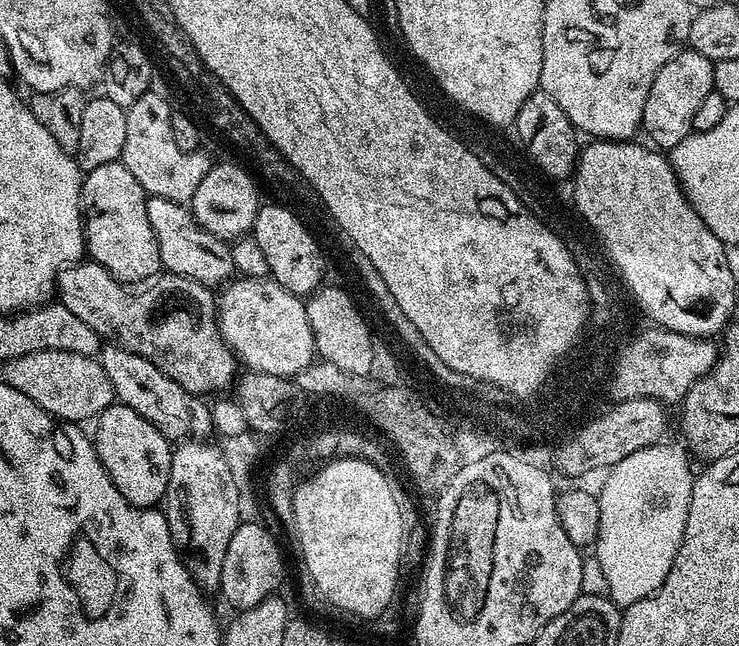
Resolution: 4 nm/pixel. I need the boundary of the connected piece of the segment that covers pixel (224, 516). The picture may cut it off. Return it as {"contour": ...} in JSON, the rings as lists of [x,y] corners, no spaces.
{"contour":[[[185,439],[173,447],[170,482],[166,486],[162,511],[168,519],[168,530],[181,560],[184,561],[184,568],[191,574],[195,584],[200,585],[205,593],[212,594],[220,586],[222,561],[228,556],[226,546],[230,546],[230,538],[234,538],[234,530],[241,521],[238,516],[238,490],[235,489],[234,480],[227,466],[229,457],[208,443],[212,442]]]}

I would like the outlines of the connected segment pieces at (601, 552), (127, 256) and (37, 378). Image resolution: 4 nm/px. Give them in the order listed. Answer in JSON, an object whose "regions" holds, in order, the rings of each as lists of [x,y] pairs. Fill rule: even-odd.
{"regions":[[[[668,443],[639,448],[611,465],[598,491],[600,522],[594,555],[606,574],[607,597],[621,610],[653,596],[662,586],[686,530],[694,472],[688,469],[689,453],[679,443]]],[[[119,162],[90,170],[80,186],[87,255],[125,286],[147,282],[161,271],[158,242],[150,230],[150,218],[146,218],[147,201],[138,178]]],[[[42,350],[22,354],[13,360],[3,361],[3,383],[14,386],[30,402],[42,406],[60,422],[84,422],[105,412],[114,402],[114,393],[110,386],[110,378],[106,378],[106,370],[99,359],[82,354],[70,354],[58,350]]]]}

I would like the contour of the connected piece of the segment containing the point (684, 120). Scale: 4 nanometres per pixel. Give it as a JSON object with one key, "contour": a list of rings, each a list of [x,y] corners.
{"contour":[[[692,47],[681,48],[658,74],[654,74],[654,82],[650,85],[650,94],[646,94],[646,110],[642,110],[642,132],[648,135],[653,145],[660,150],[670,150],[678,146],[692,135],[694,113],[706,98],[706,94],[714,91],[713,61],[703,57]]]}

